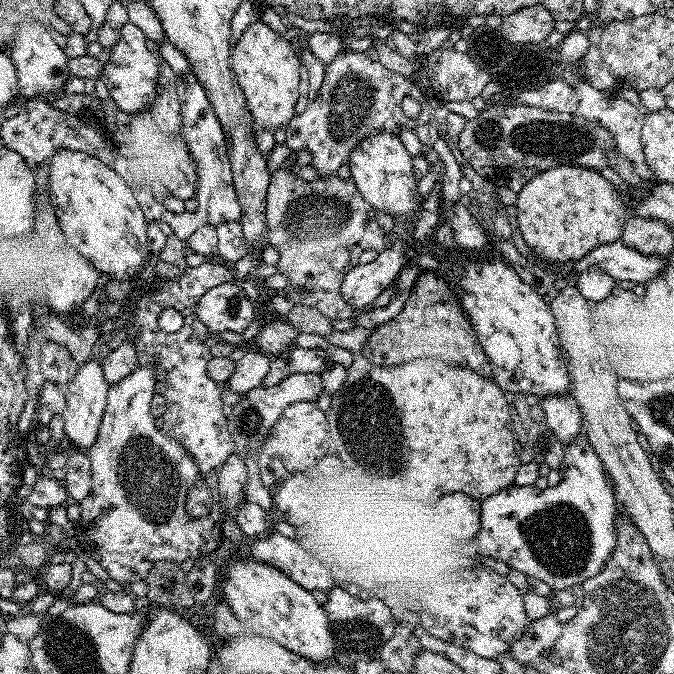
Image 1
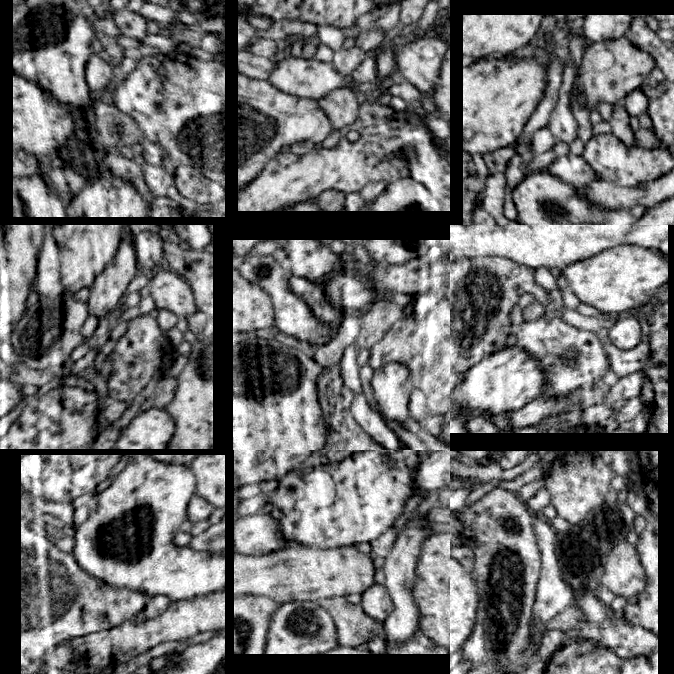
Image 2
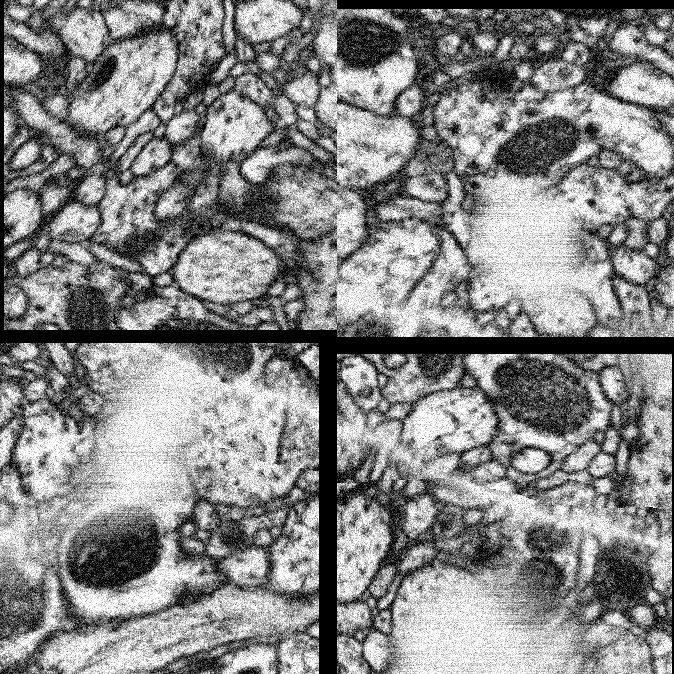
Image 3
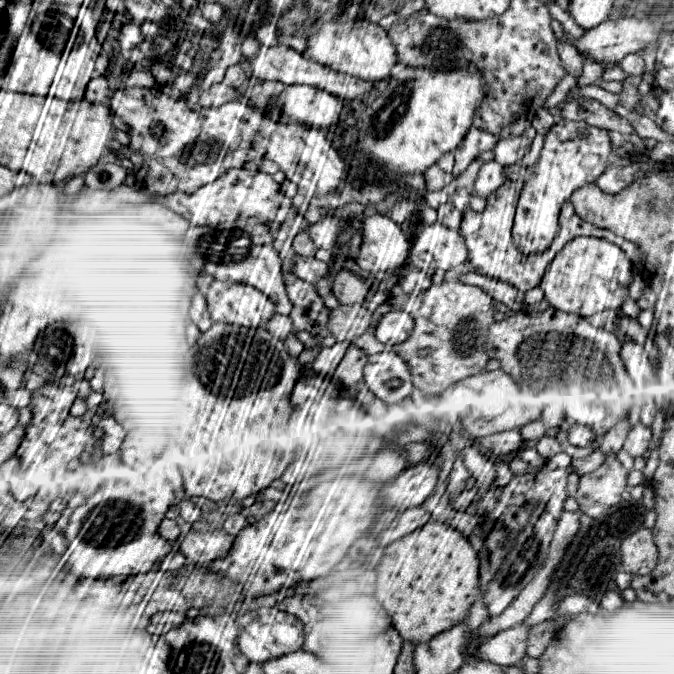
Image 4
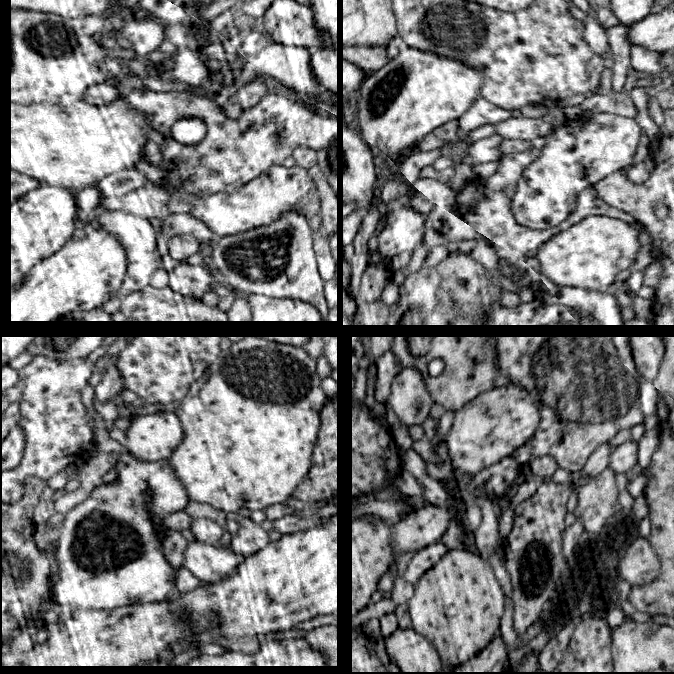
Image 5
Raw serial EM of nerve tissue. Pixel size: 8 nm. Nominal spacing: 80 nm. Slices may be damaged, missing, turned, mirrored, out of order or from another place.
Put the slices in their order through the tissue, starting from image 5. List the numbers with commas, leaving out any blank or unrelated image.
5, 4, 3, 1, 2

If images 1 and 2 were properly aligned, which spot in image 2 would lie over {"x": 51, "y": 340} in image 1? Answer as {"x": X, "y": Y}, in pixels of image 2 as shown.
{"x": 370, "y": 43}

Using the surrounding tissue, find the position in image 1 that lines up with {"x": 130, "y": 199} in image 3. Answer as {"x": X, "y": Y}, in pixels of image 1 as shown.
{"x": 210, "y": 195}

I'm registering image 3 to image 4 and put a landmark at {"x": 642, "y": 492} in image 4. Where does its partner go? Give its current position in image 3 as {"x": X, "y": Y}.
{"x": 640, "y": 518}

